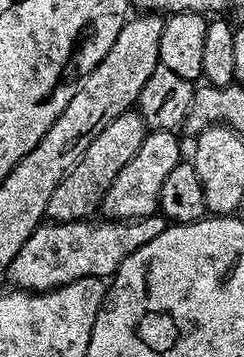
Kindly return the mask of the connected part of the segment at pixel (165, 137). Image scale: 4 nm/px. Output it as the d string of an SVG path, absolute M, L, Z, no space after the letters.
M149 130L138 153L134 153L134 157L130 157L130 161L126 161L122 173L118 173L118 177L114 177L114 185L110 185L110 189L106 189L102 211L107 218L127 221L150 217L159 212L162 185L165 184L166 177L174 169L174 165L182 162L180 143L176 137L178 137L176 131Z

